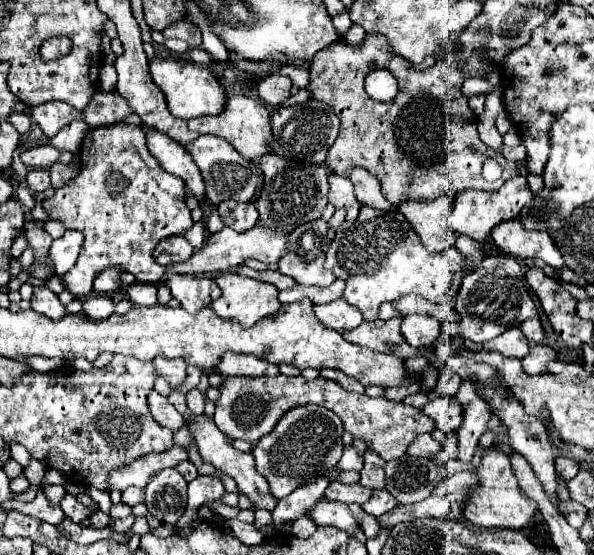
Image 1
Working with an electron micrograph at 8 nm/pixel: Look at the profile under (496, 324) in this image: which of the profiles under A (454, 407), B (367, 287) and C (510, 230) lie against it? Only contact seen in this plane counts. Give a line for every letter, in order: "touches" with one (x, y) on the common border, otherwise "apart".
A: apart
B: touches (459, 287)
C: touches (509, 256)

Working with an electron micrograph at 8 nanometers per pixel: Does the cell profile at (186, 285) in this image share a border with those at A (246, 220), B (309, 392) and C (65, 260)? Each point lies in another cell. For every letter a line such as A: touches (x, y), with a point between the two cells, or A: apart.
A: apart
B: apart
C: apart

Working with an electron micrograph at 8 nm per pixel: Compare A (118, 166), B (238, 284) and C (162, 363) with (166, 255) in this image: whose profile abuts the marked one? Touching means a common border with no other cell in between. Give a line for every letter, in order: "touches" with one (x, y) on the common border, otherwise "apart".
A: touches (156, 247)
B: apart
C: apart

